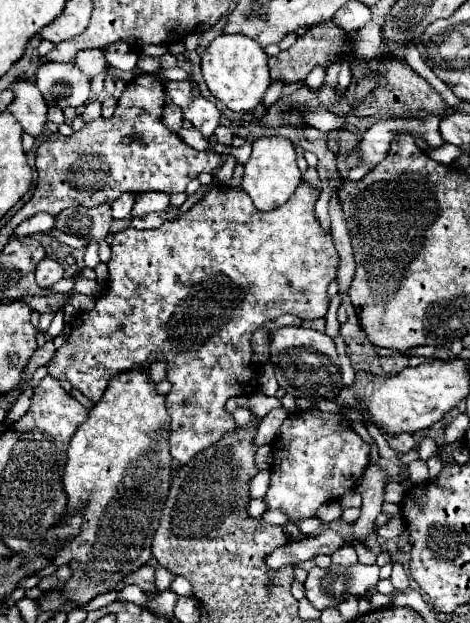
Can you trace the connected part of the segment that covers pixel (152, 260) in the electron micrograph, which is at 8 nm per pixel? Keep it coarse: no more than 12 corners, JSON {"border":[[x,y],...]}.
{"border":[[303,181],[205,187],[113,235],[109,293],[47,363],[97,403],[165,357],[171,455],[237,427],[251,333],[325,317]]}

